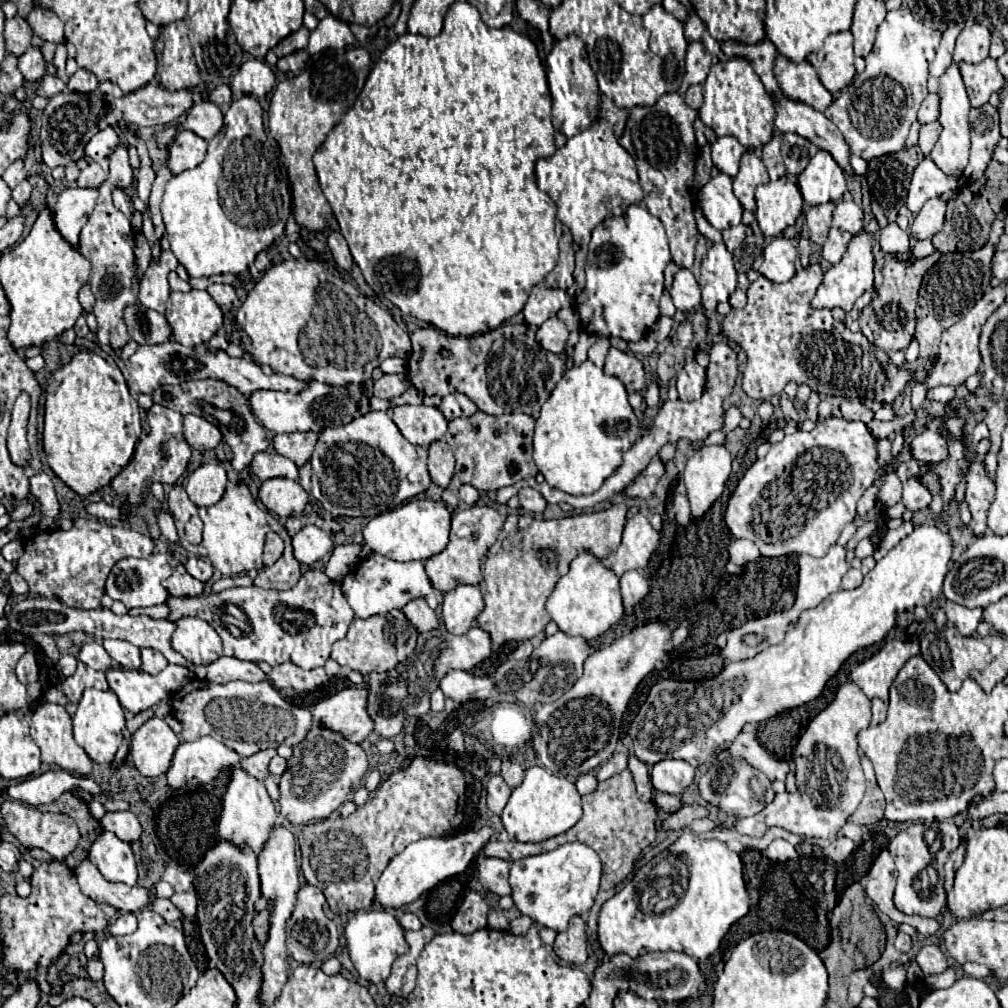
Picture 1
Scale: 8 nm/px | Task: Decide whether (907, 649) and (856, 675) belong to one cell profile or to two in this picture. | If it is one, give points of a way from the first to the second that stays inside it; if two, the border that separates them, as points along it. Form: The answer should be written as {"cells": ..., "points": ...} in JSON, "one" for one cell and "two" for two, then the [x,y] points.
{"cells":"one","points":[[870,666]]}

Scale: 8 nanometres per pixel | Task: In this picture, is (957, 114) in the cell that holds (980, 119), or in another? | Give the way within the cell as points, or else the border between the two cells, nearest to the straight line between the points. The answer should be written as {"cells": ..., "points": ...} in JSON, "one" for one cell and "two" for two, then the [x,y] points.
{"cells":"two","points":[[962,173],[962,171],[964,171],[964,169],[967,167],[970,158],[971,127],[969,122],[969,112],[971,111],[972,107]]}

